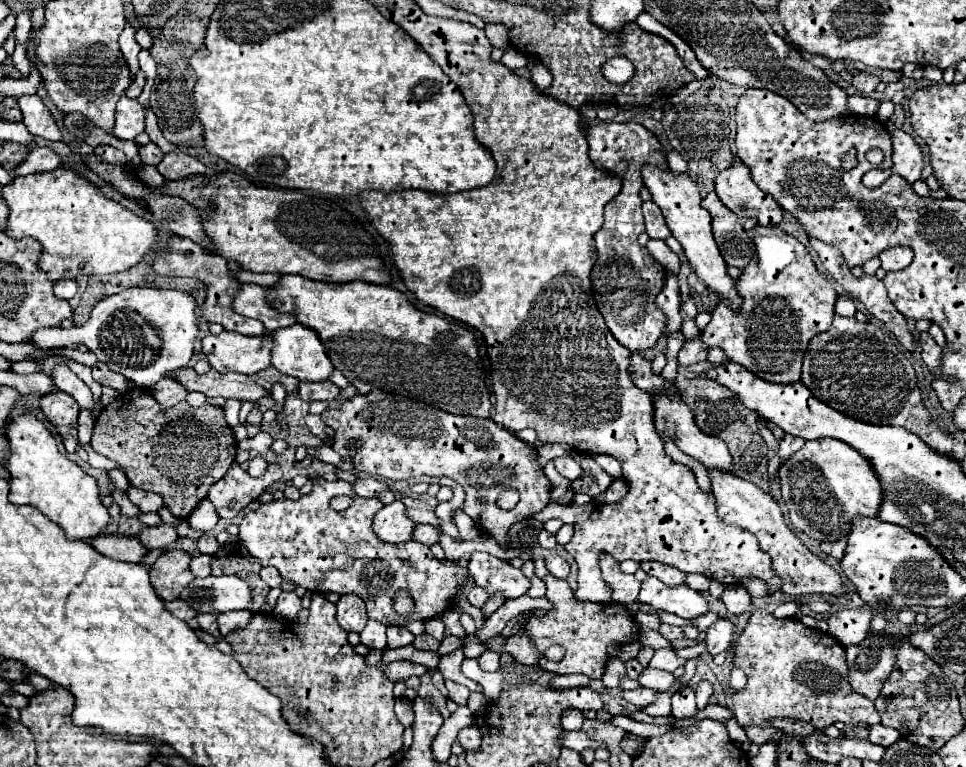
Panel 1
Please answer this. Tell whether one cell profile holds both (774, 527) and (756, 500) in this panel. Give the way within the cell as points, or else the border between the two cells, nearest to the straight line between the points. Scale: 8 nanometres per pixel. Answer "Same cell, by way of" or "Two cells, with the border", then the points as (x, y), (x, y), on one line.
Same cell, by way of (764, 515)

